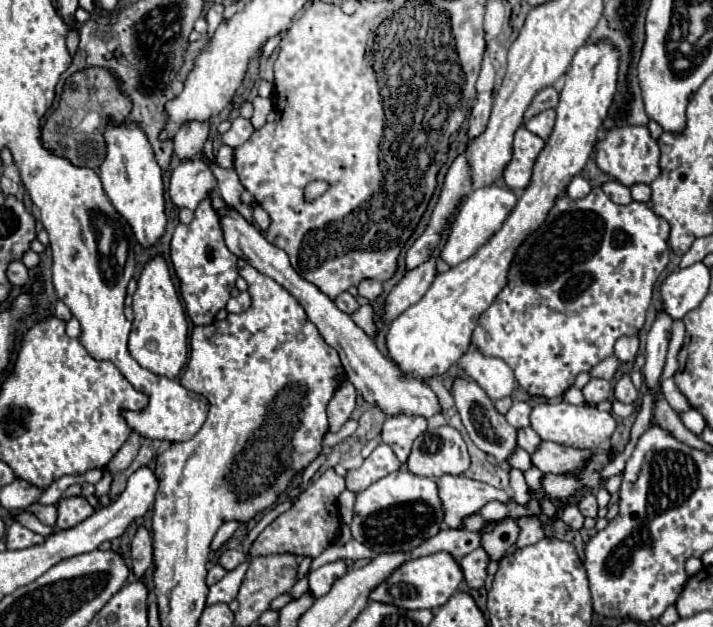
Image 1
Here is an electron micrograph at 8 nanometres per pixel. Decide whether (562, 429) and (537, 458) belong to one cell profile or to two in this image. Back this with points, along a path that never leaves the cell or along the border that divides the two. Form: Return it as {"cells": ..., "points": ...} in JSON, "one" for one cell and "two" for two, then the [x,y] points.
{"cells":"two","points":[[543,442],[553,441],[554,443],[559,443],[560,445],[567,445],[568,447],[575,447],[576,449],[595,450]]}

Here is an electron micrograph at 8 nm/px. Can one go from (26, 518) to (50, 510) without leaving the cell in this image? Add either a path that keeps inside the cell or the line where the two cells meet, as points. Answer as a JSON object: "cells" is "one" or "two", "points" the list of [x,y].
{"cells":"two","points":[[27,510],[30,510],[42,523],[44,523],[44,525],[56,527]]}

